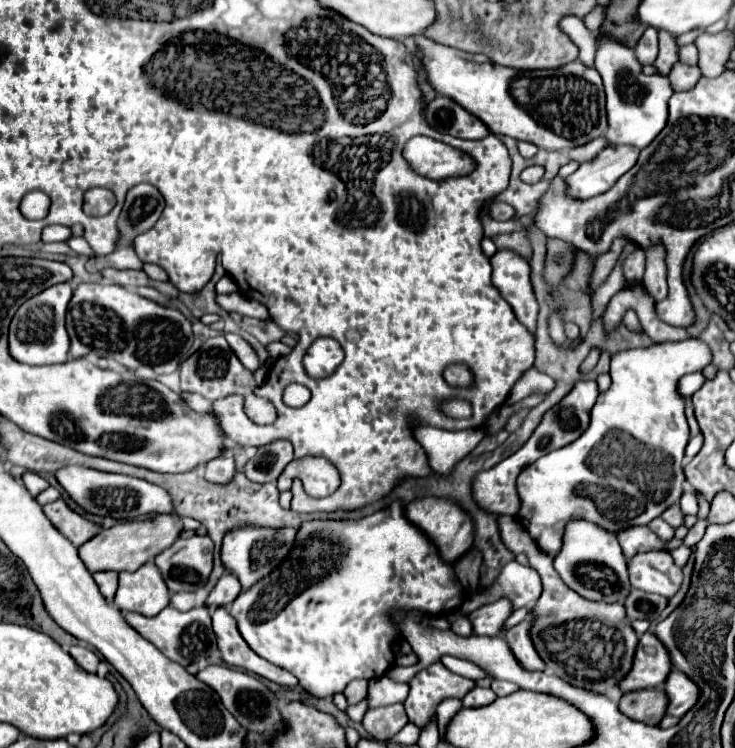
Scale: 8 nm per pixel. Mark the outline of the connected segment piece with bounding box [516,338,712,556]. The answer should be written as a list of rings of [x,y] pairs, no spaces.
[[[696,338],[612,356],[612,386],[598,396],[588,430],[576,442],[524,468],[516,480],[522,502],[518,520],[542,552],[550,556],[560,552],[564,528],[572,520],[588,520],[618,534],[632,526],[646,526],[680,500],[688,424],[676,384],[684,374],[700,372],[710,362],[710,346]]]

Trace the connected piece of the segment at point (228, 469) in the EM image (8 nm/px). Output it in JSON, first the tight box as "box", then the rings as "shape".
{"box":[204,454,236,484],"shape":[[[230,454],[220,456],[220,460],[212,460],[212,464],[206,464],[204,468],[204,478],[212,484],[228,484],[232,482],[234,474],[236,474],[236,466]]]}

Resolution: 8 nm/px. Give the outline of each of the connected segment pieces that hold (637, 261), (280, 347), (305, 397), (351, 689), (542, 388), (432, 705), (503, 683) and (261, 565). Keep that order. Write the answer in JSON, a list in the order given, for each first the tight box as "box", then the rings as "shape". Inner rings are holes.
[{"box":[624,248,644,280],"shape":[[[638,248],[634,254],[630,254],[624,262],[624,276],[626,280],[640,280],[644,274],[644,252]]]},{"box":[267,341,292,359],"shape":[[[278,341],[269,344],[267,346],[267,351],[271,358],[278,359],[279,357],[290,354],[290,352],[292,352],[292,348],[283,344],[281,341]]]},{"box":[284,384,310,408],"shape":[[[290,384],[284,390],[284,404],[292,408],[300,408],[304,402],[310,400],[310,390],[302,384]]]},{"box":[344,679,368,705],"shape":[[[364,679],[353,680],[344,690],[349,705],[360,702],[367,695],[368,681]]]},{"box":[508,368,554,404],"shape":[[[530,368],[530,372],[524,372],[524,376],[514,384],[508,402],[516,404],[522,398],[526,398],[528,394],[536,394],[536,392],[550,392],[554,388],[554,378],[538,372],[536,368]]]},{"box":[404,662,474,728],"shape":[[[434,662],[420,670],[410,682],[410,694],[404,702],[408,722],[424,728],[434,716],[436,708],[446,698],[462,700],[474,686],[474,680],[450,672],[442,662]]]},{"box":[492,680,518,696],"shape":[[[492,680],[492,690],[494,690],[498,696],[508,696],[508,694],[512,694],[512,692],[518,690],[518,684],[508,682],[508,680]]]},{"box":[220,524,298,590],"shape":[[[240,524],[232,528],[224,540],[222,540],[222,550],[220,550],[220,560],[224,568],[234,574],[242,590],[252,588],[258,580],[266,578],[272,570],[278,568],[280,564],[280,554],[288,554],[294,540],[296,540],[298,528],[266,528],[266,526],[254,526],[254,524]]]}]

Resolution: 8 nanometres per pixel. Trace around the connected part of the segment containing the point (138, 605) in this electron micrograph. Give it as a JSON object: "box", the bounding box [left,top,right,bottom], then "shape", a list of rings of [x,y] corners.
{"box":[114,562,170,616],"shape":[[[154,562],[144,564],[136,572],[122,572],[120,586],[114,596],[114,604],[122,612],[138,612],[144,616],[156,616],[170,602],[168,588]]]}

